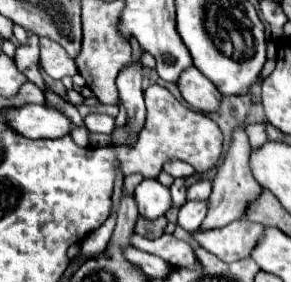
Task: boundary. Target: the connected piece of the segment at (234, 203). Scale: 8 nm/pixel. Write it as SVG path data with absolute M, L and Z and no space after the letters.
M236 129L232 135L232 145L230 151L224 159L224 163L218 167L216 179L212 181L212 195L208 199L208 215L200 225L200 231L208 231L214 227L224 227L236 219L240 219L244 215L244 209L248 207L248 203L252 199L256 199L256 195L260 195L260 185L256 183L256 179L252 179L252 171L248 167L248 155L250 155L250 143L248 137L244 133L244 129Z

